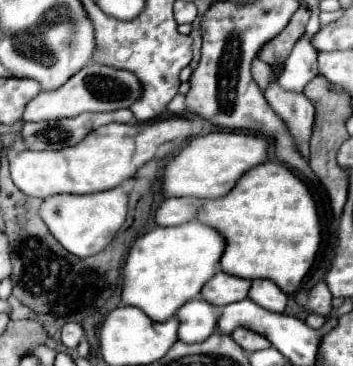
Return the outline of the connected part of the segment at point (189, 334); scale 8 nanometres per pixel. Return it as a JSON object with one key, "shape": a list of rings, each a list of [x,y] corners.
{"shape":[[[189,300],[177,312],[179,340],[185,344],[207,340],[217,328],[217,314],[207,300]]]}

